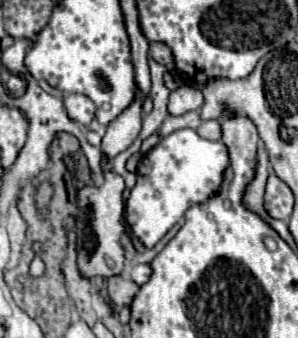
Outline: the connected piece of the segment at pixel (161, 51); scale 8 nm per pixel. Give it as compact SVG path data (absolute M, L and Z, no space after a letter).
M149 43L149 55L165 67L173 67L173 55L165 43Z

